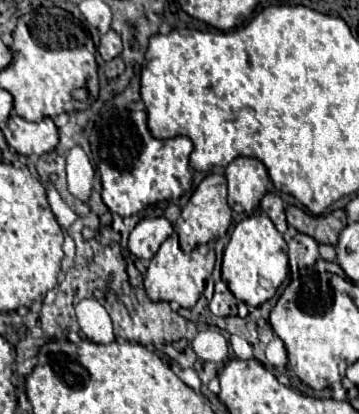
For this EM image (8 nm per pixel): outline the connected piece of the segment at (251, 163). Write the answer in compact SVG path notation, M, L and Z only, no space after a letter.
M235 157L225 167L225 179L227 179L227 203L231 209L239 207L245 213L251 213L259 207L267 185L269 175L265 165L259 159L253 157Z

